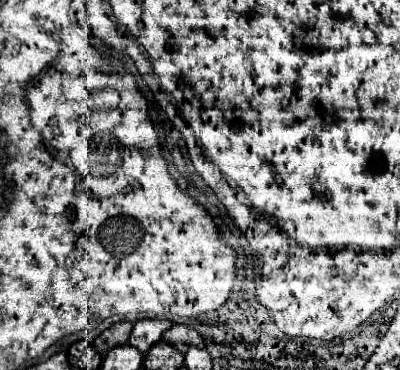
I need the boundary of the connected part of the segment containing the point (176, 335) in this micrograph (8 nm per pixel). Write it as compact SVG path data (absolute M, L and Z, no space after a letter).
M174 324L170 330L164 332L162 340L168 342L168 344L172 344L172 346L174 346L176 350L180 350L182 354L184 354L190 346L200 346L200 348L204 348L202 336L200 336L194 328L188 328L188 326L184 326L184 324Z

